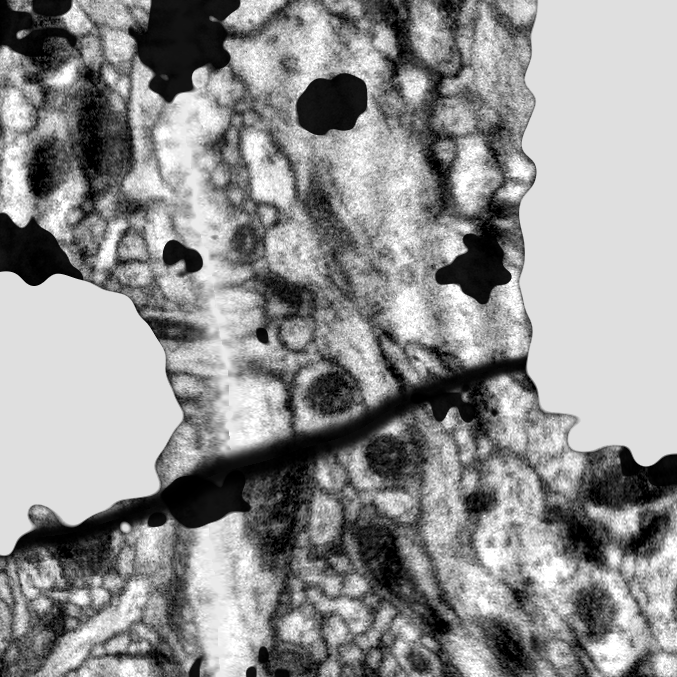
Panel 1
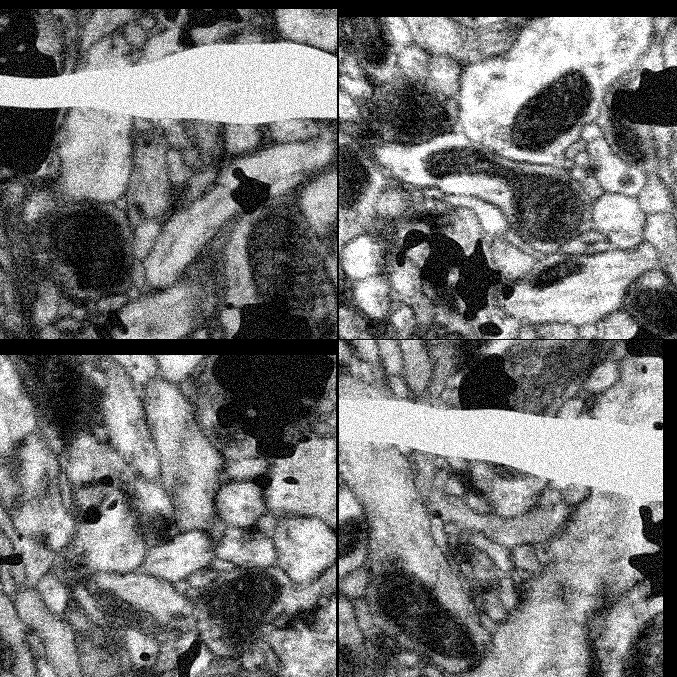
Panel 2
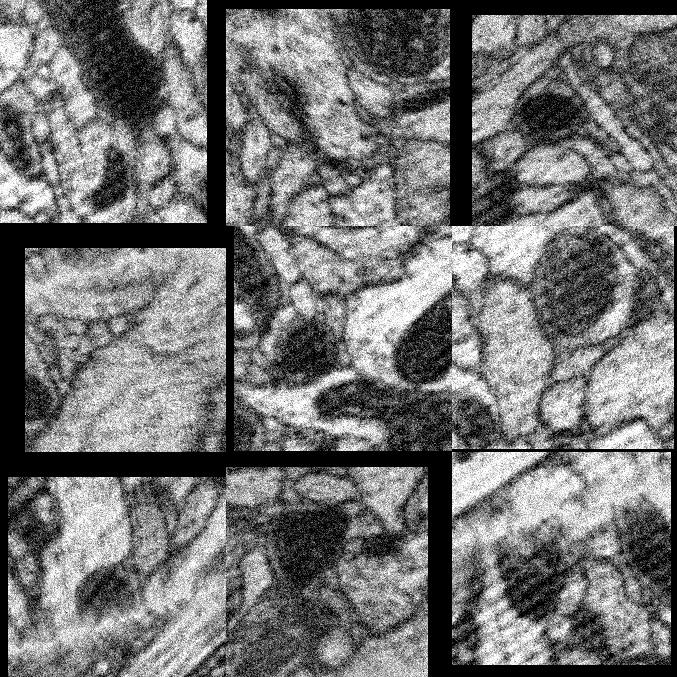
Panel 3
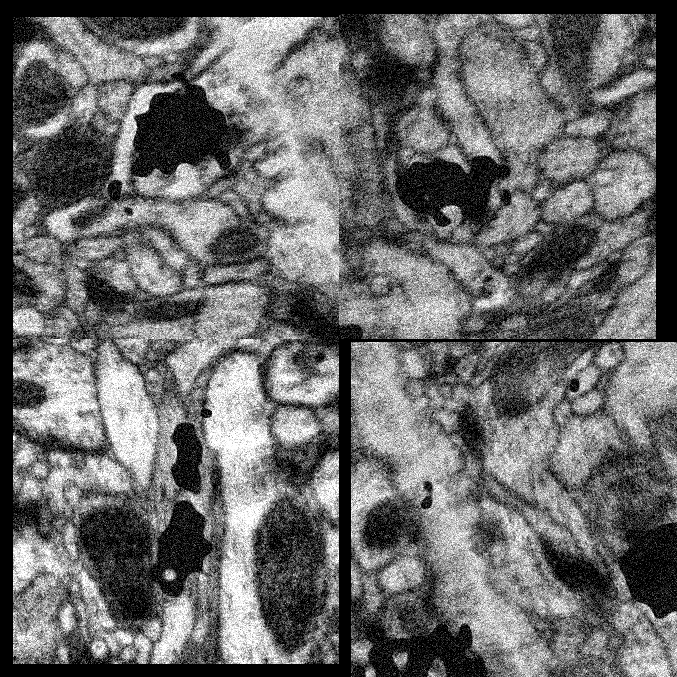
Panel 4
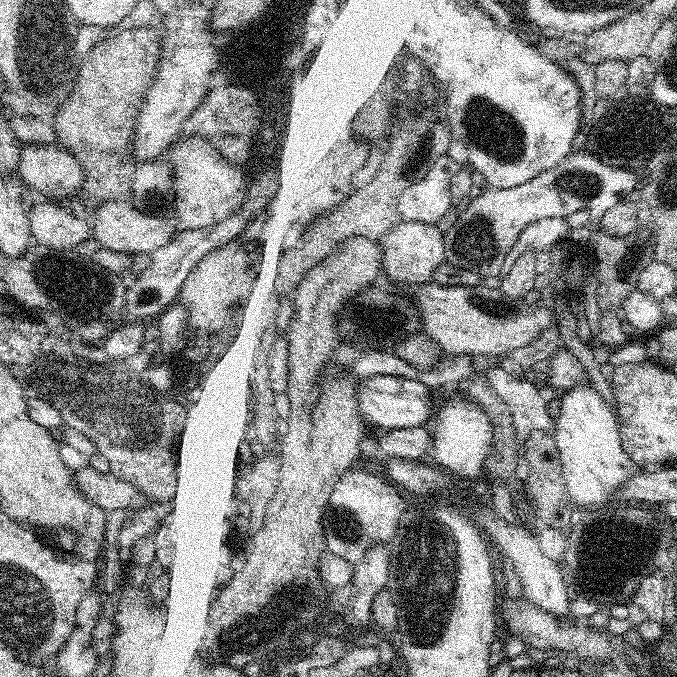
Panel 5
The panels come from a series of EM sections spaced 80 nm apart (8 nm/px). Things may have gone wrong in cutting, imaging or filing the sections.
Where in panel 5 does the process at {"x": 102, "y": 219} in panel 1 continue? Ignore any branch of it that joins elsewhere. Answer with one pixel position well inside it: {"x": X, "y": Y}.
{"x": 617, "y": 218}

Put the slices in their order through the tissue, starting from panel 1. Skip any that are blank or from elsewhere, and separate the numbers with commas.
1, 4, 5, 2, 3

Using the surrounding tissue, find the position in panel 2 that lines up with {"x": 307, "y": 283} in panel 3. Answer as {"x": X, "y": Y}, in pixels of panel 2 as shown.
{"x": 419, "y": 53}

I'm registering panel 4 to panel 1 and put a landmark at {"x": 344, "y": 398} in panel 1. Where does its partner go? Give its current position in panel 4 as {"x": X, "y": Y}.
{"x": 323, "y": 367}

